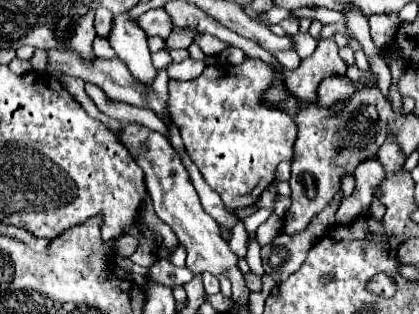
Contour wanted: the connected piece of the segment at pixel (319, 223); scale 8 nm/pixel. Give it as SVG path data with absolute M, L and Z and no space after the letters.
M342 189L334 195L334 199L310 221L310 225L300 231L300 233L294 233L294 235L286 235L286 233L280 233L270 245L266 245L262 249L262 265L266 269L266 273L276 281L274 289L272 289L272 297L276 297L280 293L280 285L292 275L298 271L298 267L304 263L308 251L312 249L314 241L318 241L328 225L334 225L334 215L340 207L340 201L342 201L344 193Z

